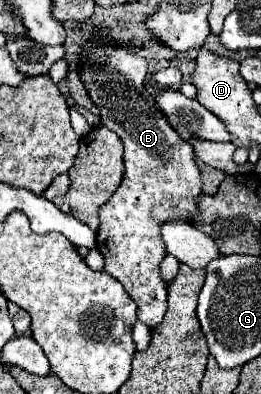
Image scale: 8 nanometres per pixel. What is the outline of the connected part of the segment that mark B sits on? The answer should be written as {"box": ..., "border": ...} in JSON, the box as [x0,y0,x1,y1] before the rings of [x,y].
{"box":[78,32,202,326],"border":[[[104,32],[92,34],[92,36],[88,38],[88,42],[86,42],[86,46],[82,48],[80,56],[82,56],[82,60],[80,60],[80,64],[78,64],[78,66],[80,66],[78,74],[80,74],[80,80],[82,80],[84,86],[86,86],[86,92],[88,92],[90,100],[94,102],[94,106],[98,106],[102,124],[104,124],[106,128],[110,128],[112,132],[116,132],[116,134],[120,136],[122,144],[124,144],[124,158],[122,158],[122,160],[124,160],[126,172],[124,172],[124,178],[122,178],[118,190],[114,192],[114,196],[112,196],[106,204],[100,206],[100,228],[98,228],[98,236],[96,236],[96,248],[98,248],[98,250],[102,252],[102,256],[104,256],[104,262],[106,262],[106,264],[104,264],[104,270],[106,270],[112,278],[116,278],[116,280],[124,286],[124,290],[132,296],[132,300],[136,302],[136,306],[138,306],[138,310],[136,310],[138,320],[144,320],[148,326],[158,326],[158,324],[162,322],[162,318],[164,318],[164,310],[168,308],[167,285],[164,284],[164,280],[162,280],[162,276],[160,276],[160,262],[162,262],[162,258],[166,256],[164,242],[162,242],[162,238],[160,238],[160,222],[168,222],[168,218],[184,218],[184,220],[192,222],[192,218],[196,216],[196,198],[198,198],[198,194],[202,192],[202,178],[200,178],[200,170],[198,170],[198,166],[196,166],[196,162],[194,162],[194,148],[192,148],[186,140],[182,140],[182,138],[178,136],[178,132],[168,124],[168,118],[164,116],[164,112],[160,112],[160,108],[156,106],[154,96],[148,92],[148,88],[146,88],[146,84],[144,84],[144,78],[146,78],[146,60],[144,60],[142,56],[138,56],[138,54],[132,52],[132,50],[128,50],[126,46],[122,46],[118,40],[110,38],[110,36],[104,34]]]}

